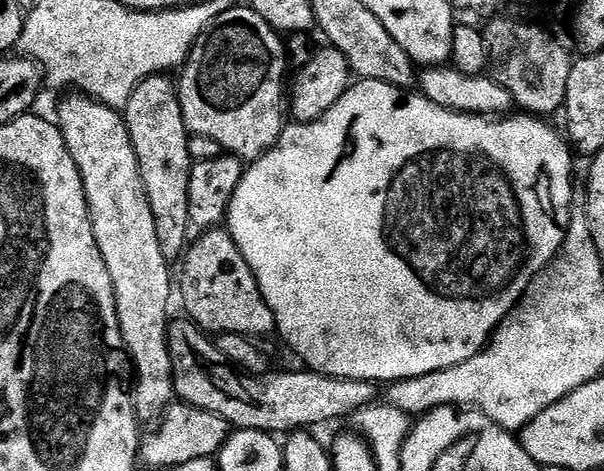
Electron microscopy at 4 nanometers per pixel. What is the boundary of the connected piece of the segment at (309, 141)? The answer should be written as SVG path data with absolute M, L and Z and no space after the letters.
M363 78L354 81L349 89L343 92L343 96L339 96L339 100L335 100L335 104L331 104L331 108L327 108L327 112L323 112L323 116L319 116L319 120L292 124L291 127L288 125L279 136L277 143L264 156L254 158L248 163L243 180L239 184L239 188L235 188L235 196L229 205L227 229L232 234L239 252L243 252L243 260L247 260L247 264L252 268L255 280L263 292L263 300L267 300L267 304L275 316L276 333L278 335L281 333L282 340L305 361L302 363L308 369L315 374L326 374L332 378L350 378L374 384L388 384L415 376L427 376L431 372L439 372L451 368L455 364L463 364L467 360L471 360L471 356L475 356L488 344L489 339L497 331L497 325L517 307L517 301L525 295L530 284L553 263L553 257L559 253L562 244L565 243L566 227L563 224L568 223L575 213L575 207L573 207L573 158L575 159L575 154L570 143L563 137L562 131L560 134L555 127L548 126L545 122L548 121L544 117L524 112L517 112L512 116L458 114L455 110L439 108L435 104L431 104L431 100L427 100L425 95L420 92L406 92L397 86L383 84L379 80Z

